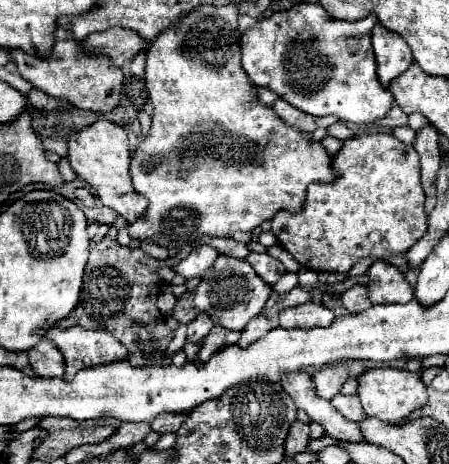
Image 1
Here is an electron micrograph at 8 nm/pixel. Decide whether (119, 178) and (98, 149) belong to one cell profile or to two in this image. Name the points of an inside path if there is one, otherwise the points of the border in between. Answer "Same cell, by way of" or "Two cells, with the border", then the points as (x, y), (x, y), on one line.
Same cell, by way of (117, 178)

